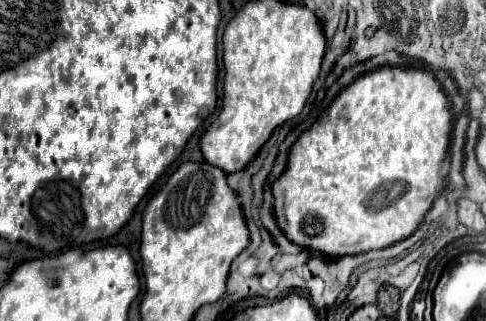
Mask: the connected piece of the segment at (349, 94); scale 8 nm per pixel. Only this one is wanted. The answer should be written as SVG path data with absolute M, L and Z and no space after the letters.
M384 66L378 70L372 70L368 74L358 76L350 86L346 86L330 104L328 112L312 124L310 130L300 134L300 138L290 148L290 158L284 174L274 182L274 198L276 198L276 220L278 226L284 230L286 238L298 246L306 246L310 250L328 254L328 256L356 256L364 254L368 250L382 250L388 248L400 240L406 240L416 232L416 228L422 224L424 216L430 212L434 200L446 190L448 186L448 170L450 170L450 138L454 130L452 120L452 106L436 80L436 76L426 68L400 68L400 66Z

